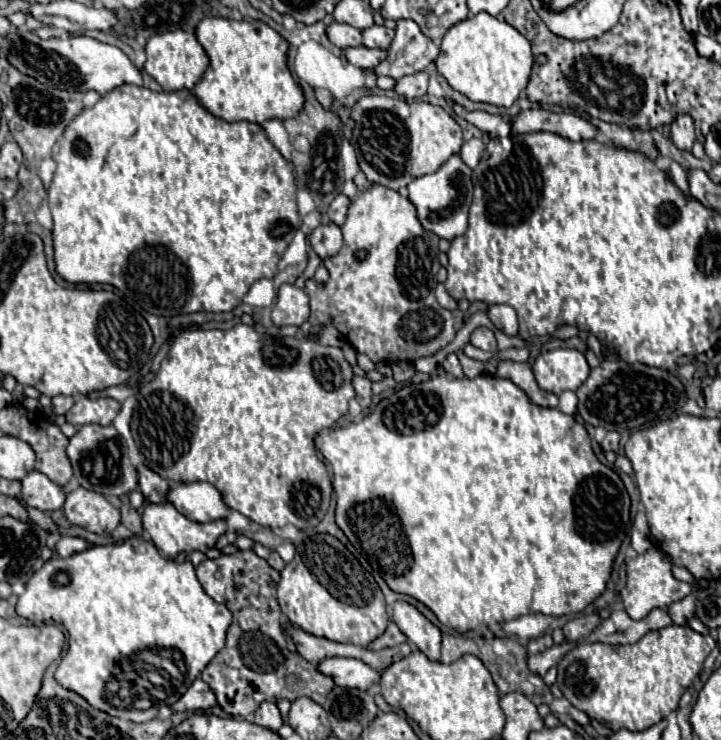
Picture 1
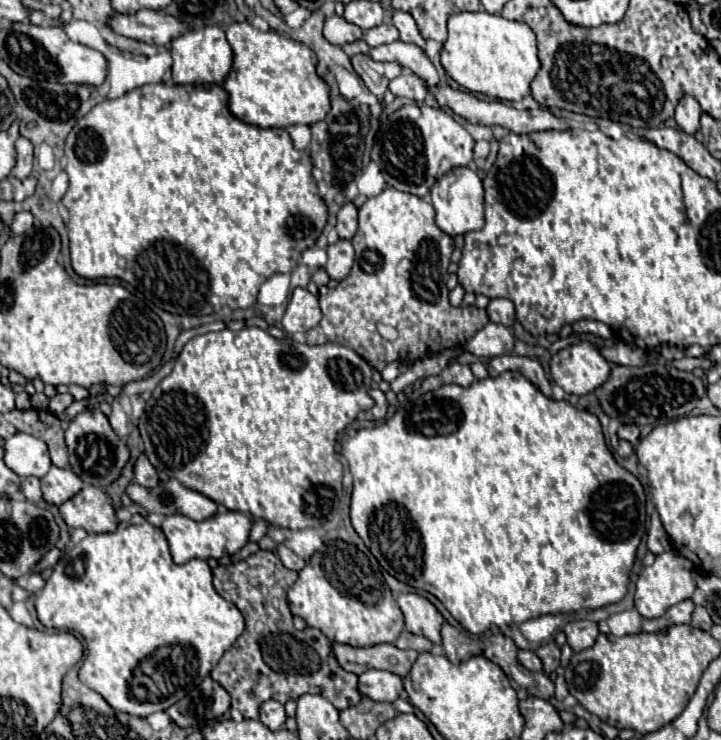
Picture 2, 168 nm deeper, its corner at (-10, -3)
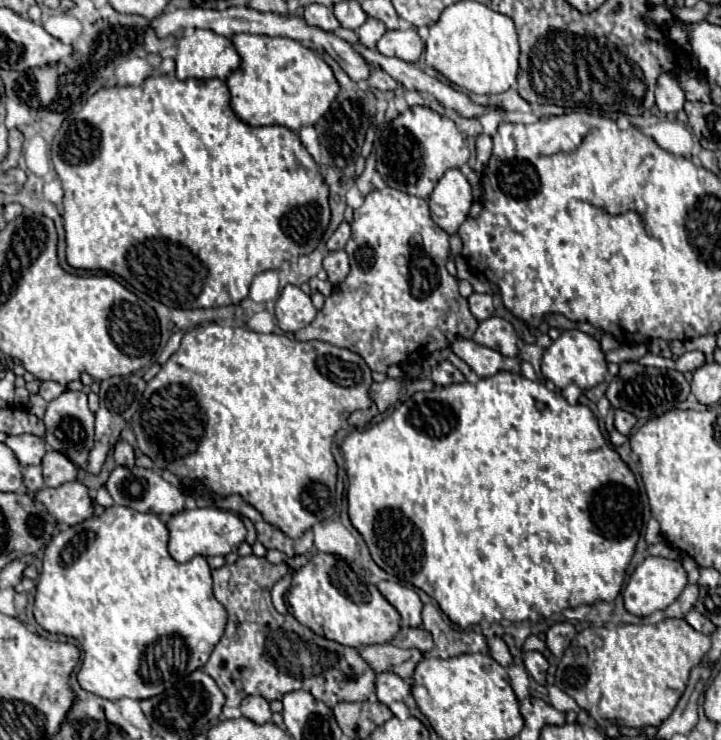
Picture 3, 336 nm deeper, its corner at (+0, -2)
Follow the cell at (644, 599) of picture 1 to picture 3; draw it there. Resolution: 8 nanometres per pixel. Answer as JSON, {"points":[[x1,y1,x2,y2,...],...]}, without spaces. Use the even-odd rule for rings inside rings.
{"points":[[647,557,631,575,625,591,623,591,623,599,625,599,625,609,633,615,639,617,647,617,655,611,663,611,667,609,685,589,687,585,687,573,681,565,681,561,675,559,665,559,665,557]]}

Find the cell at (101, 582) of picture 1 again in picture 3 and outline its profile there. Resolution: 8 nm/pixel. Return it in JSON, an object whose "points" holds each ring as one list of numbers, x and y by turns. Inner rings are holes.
{"points":[[113,505,101,515,63,529,45,547,33,615,45,631,61,633,81,643,85,659,77,681,85,691,109,701,121,697,149,699,167,689,165,679,185,679,195,669,201,669,219,643,225,631,227,611,213,597,211,569,205,557,177,563,167,551,167,541,169,529,159,515]]}

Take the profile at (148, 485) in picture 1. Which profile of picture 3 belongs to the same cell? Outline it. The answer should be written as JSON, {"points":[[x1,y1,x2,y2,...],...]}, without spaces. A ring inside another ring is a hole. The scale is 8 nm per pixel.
{"points":[[121,439,121,441,117,441,113,457,115,457,115,463,117,463,117,465,123,465,123,467,129,467,129,469,135,465,133,447,131,447,127,441,123,441,123,439]]}

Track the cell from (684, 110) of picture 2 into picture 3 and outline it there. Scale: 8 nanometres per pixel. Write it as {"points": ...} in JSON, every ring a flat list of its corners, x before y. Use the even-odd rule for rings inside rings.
{"points":[[661,73,657,79,657,91,655,91,655,103,661,113,677,113,683,109,685,103,685,93,679,87,677,79,673,75]]}

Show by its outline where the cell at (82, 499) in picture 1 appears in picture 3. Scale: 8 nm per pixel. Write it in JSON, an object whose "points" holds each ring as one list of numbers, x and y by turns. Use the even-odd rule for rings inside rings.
{"points":[[79,481,63,483,61,487,45,487,35,493,35,499,59,521,67,525,77,525,93,515,93,505,89,491]]}

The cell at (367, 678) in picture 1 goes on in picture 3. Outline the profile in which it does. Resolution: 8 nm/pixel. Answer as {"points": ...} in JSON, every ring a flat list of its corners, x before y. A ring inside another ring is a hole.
{"points":[[381,673,377,677,377,699,385,705,393,701,403,701,411,695,411,685,395,673]]}

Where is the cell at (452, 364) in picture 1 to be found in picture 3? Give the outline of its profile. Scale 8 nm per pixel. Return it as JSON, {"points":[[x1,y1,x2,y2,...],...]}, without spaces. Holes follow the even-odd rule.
{"points":[[441,361,437,367,431,369,431,379,437,387,445,387,451,383,463,383,465,377,461,371,457,371,449,361]]}

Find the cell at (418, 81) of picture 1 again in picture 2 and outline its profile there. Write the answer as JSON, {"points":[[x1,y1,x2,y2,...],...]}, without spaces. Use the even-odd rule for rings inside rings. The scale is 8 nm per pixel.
{"points":[[405,72,405,74,397,76,395,80,391,80,389,90,395,96,403,96,403,98,409,98,415,102,423,102,425,96,429,94,427,82,421,76,417,76,415,72]]}

